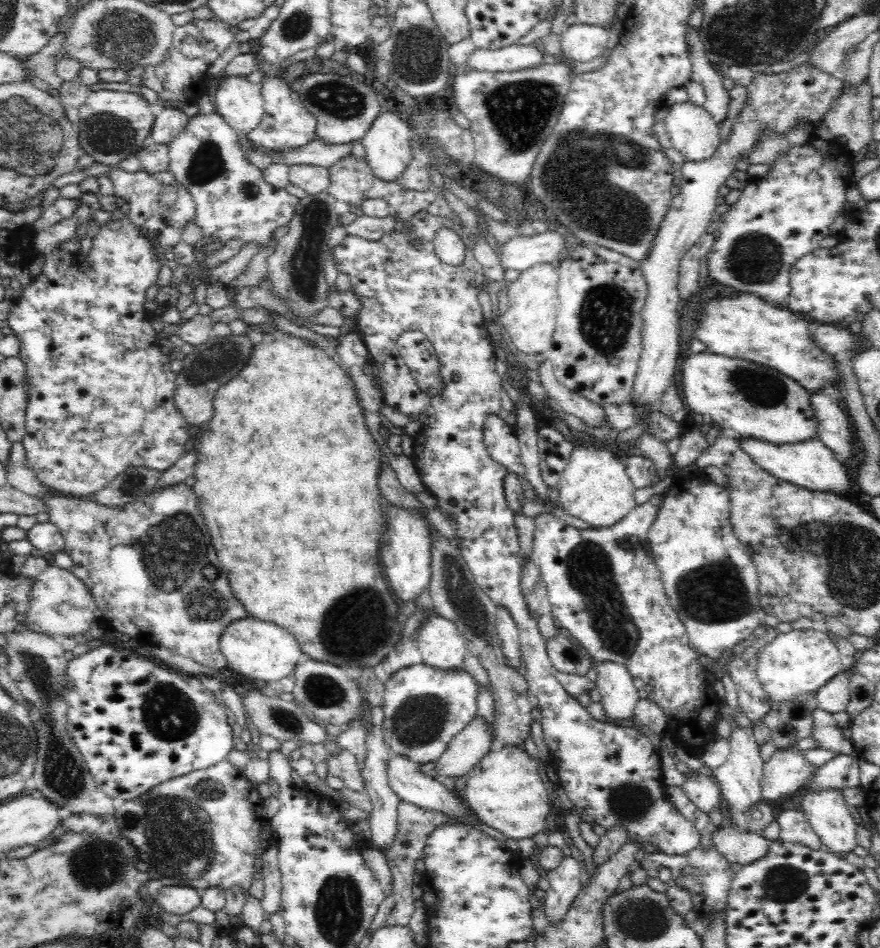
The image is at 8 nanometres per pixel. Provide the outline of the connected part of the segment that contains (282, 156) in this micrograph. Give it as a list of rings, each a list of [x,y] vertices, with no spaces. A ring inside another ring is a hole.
[[[320,139],[312,140],[302,148],[286,150],[286,152],[269,152],[263,146],[256,145],[256,147],[267,152],[271,156],[272,162],[284,163],[289,167],[295,164],[309,164],[328,169],[330,166],[334,166],[336,160],[342,160],[342,157],[352,154],[350,143],[326,144]]]

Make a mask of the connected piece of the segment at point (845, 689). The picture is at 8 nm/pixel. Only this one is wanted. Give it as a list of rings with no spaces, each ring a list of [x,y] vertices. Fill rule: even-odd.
[[[839,672],[832,680],[828,680],[828,683],[816,692],[818,707],[830,715],[846,711],[851,698],[850,682],[850,673],[847,672]]]

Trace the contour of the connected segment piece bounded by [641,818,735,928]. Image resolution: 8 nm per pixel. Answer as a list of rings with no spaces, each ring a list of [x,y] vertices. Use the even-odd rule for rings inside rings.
[[[696,818],[694,820],[696,830],[701,834],[700,844],[683,855],[668,856],[668,854],[660,851],[645,854],[641,860],[641,867],[646,870],[667,866],[671,870],[671,884],[676,884],[688,890],[692,902],[693,909],[698,913],[698,916],[706,928],[709,925],[709,916],[712,913],[724,912],[725,904],[727,903],[728,892],[730,890],[732,879],[735,875],[735,869],[732,864],[722,856],[721,852],[715,847],[712,842],[712,833],[715,830],[713,824],[708,818]]]

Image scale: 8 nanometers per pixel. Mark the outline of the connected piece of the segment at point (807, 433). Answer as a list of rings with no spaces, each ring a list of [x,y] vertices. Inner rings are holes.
[[[716,353],[690,354],[682,364],[680,390],[688,410],[704,415],[720,429],[732,428],[742,437],[796,444],[816,436],[818,419],[810,406],[810,393],[773,368]]]

